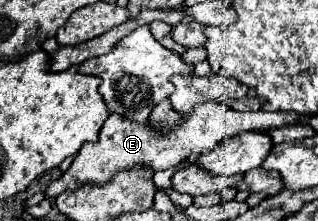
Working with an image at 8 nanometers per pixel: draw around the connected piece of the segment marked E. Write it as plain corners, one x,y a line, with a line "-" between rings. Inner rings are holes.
220,102
198,104
190,116
182,116
180,128
174,132
168,132
168,134
154,134
148,124
134,124
134,122
124,120
120,116
108,116
108,120
104,122
104,126
100,130
98,142
84,144
80,148
80,152
76,154
72,166
58,180
50,182
50,186
46,188
44,194
58,196
60,192
76,190
84,184
104,186
114,178
116,172
126,170
126,168
136,168
136,166
146,166
152,172
166,170
186,158
190,158
194,162
202,152
210,152
218,142
222,142
224,138
236,136
238,132
246,132
246,130
266,132
272,128
282,128
282,126
290,126
296,122
298,122
298,118
292,112
264,112
264,110
236,112

